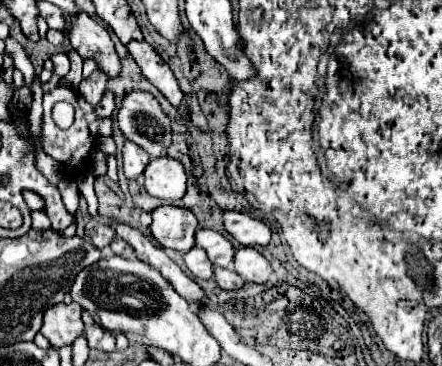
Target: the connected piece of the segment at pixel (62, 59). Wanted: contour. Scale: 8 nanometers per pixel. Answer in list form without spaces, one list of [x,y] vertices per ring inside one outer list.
[[[63,52],[53,54],[51,62],[53,62],[53,74],[57,74],[59,78],[63,78],[69,72],[69,60],[67,60],[67,56]]]

